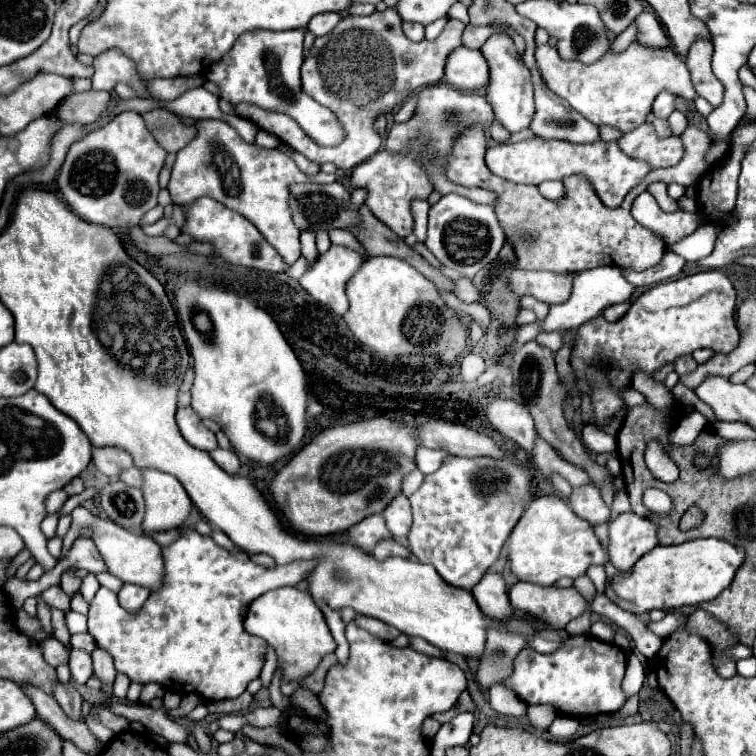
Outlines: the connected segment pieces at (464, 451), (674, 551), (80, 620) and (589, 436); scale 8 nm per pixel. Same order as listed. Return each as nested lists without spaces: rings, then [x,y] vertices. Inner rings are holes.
[[[428,422],[418,428],[422,446],[442,448],[452,456],[506,458],[506,452],[486,434],[452,422]]]
[[[698,538],[678,546],[656,546],[644,554],[630,572],[620,572],[612,564],[606,566],[608,596],[620,608],[634,614],[658,610],[678,610],[714,600],[734,580],[736,570],[744,564],[744,548],[718,538]]]
[[[66,610],[66,626],[70,630],[70,634],[78,634],[78,632],[87,632],[87,616],[78,614],[74,610]]]
[[[586,424],[582,430],[582,442],[586,444],[588,450],[602,454],[602,452],[612,452],[616,450],[616,436],[602,432],[596,424]]]

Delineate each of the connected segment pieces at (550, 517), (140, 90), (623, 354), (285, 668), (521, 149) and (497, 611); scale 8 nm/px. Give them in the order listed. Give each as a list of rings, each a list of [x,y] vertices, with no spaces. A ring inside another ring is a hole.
[[[540,496],[530,502],[520,522],[508,538],[508,560],[512,572],[532,584],[552,586],[558,578],[578,578],[594,564],[608,564],[610,556],[594,534],[592,524],[572,512],[570,504],[558,496]]]
[[[110,48],[108,52],[96,56],[94,70],[96,72],[92,76],[92,90],[112,92],[118,82],[124,82],[136,92],[138,98],[152,98],[146,80],[136,70],[136,62],[124,56],[124,52],[118,52],[116,48]]]
[[[720,270],[698,272],[694,276],[686,276],[680,280],[670,280],[664,284],[656,284],[646,290],[638,300],[632,302],[626,316],[618,322],[606,322],[602,316],[590,320],[578,330],[578,338],[574,344],[574,352],[570,364],[578,378],[586,378],[592,384],[592,404],[594,404],[594,420],[602,420],[614,416],[624,404],[620,392],[626,390],[632,382],[632,374],[642,370],[646,374],[654,374],[664,364],[674,362],[682,354],[692,354],[698,348],[712,348],[714,352],[728,354],[740,342],[740,332],[736,328],[736,292],[732,282]]]
[[[296,588],[270,590],[254,600],[248,608],[244,628],[252,636],[264,638],[276,650],[280,662],[280,680],[284,682],[302,684],[306,676],[314,674],[320,660],[336,650],[336,642],[326,626],[322,610],[314,604],[308,592],[300,592]]]
[[[538,136],[516,142],[516,144],[496,144],[486,152],[486,166],[496,176],[516,182],[516,184],[542,184],[546,180],[564,180],[568,176],[580,174],[584,176],[592,188],[596,190],[598,198],[608,208],[618,208],[624,196],[644,180],[644,176],[652,170],[648,162],[630,158],[624,154],[616,142],[602,142],[596,140],[592,144],[572,144],[564,140],[542,140]]]
[[[486,572],[484,578],[474,586],[472,596],[476,598],[482,614],[486,614],[486,618],[492,622],[506,622],[516,616],[506,596],[504,578],[496,572]]]

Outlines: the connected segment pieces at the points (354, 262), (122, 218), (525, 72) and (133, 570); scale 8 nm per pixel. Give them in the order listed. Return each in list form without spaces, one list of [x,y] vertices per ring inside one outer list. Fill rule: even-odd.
[[[330,246],[328,252],[320,254],[316,264],[300,278],[300,286],[320,304],[332,308],[338,316],[348,310],[346,282],[360,268],[362,258],[358,252],[346,246]]]
[[[122,112],[104,128],[70,146],[58,174],[58,190],[76,216],[108,228],[130,228],[156,206],[158,174],[164,158],[166,150],[152,138],[142,116]]]
[[[494,34],[488,38],[488,42],[482,46],[482,54],[490,66],[490,80],[486,86],[484,98],[492,106],[496,120],[508,130],[508,132],[522,132],[530,126],[534,116],[534,100],[532,100],[532,80],[530,70],[524,66],[522,58],[516,52],[514,42],[506,34]]]
[[[84,506],[74,508],[72,512],[72,524],[70,530],[64,536],[64,556],[70,548],[70,544],[80,536],[80,530],[90,530],[90,536],[100,552],[100,556],[106,562],[106,568],[110,574],[118,576],[122,582],[132,582],[132,584],[140,584],[148,590],[158,590],[162,586],[162,576],[164,576],[164,560],[162,560],[162,548],[148,536],[138,534],[138,532],[130,532],[126,528],[120,528],[118,524],[114,524],[112,520],[104,520],[94,516],[92,512],[88,512]]]

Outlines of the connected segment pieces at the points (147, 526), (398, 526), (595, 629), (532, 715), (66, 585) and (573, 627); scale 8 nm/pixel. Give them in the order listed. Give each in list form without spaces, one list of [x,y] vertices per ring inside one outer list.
[[[142,470],[142,476],[146,500],[146,516],[142,522],[144,534],[180,528],[194,508],[184,486],[174,476],[156,470]]]
[[[400,494],[390,502],[390,506],[384,510],[386,526],[392,532],[394,538],[404,538],[410,532],[412,526],[412,510],[410,510],[410,500]]]
[[[594,622],[590,634],[592,634],[594,638],[602,640],[602,642],[612,642],[612,638],[614,638],[614,630],[612,630],[606,622]]]
[[[528,706],[528,720],[540,732],[544,732],[554,718],[556,718],[556,710],[552,706]]]
[[[68,570],[68,572],[64,572],[60,586],[62,586],[62,590],[64,590],[66,594],[72,594],[72,592],[76,592],[76,590],[80,588],[80,578],[76,578],[74,572]]]
[[[590,610],[588,612],[584,612],[582,616],[578,616],[576,620],[572,620],[568,626],[566,626],[566,630],[568,632],[572,632],[572,634],[584,634],[584,632],[588,632],[588,628],[590,628]]]

